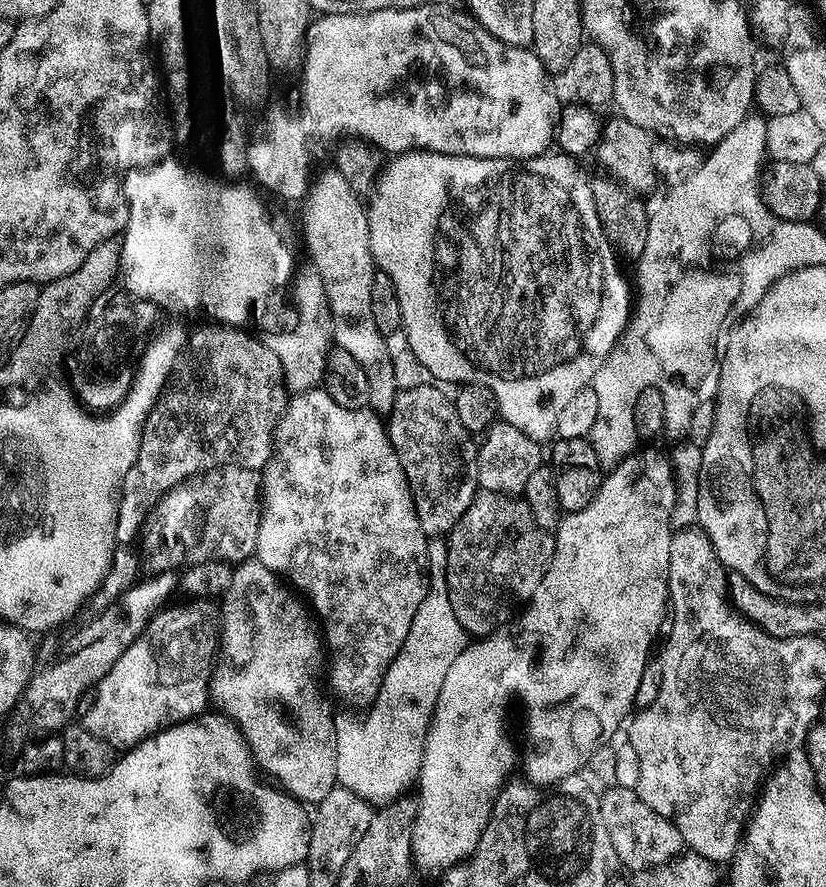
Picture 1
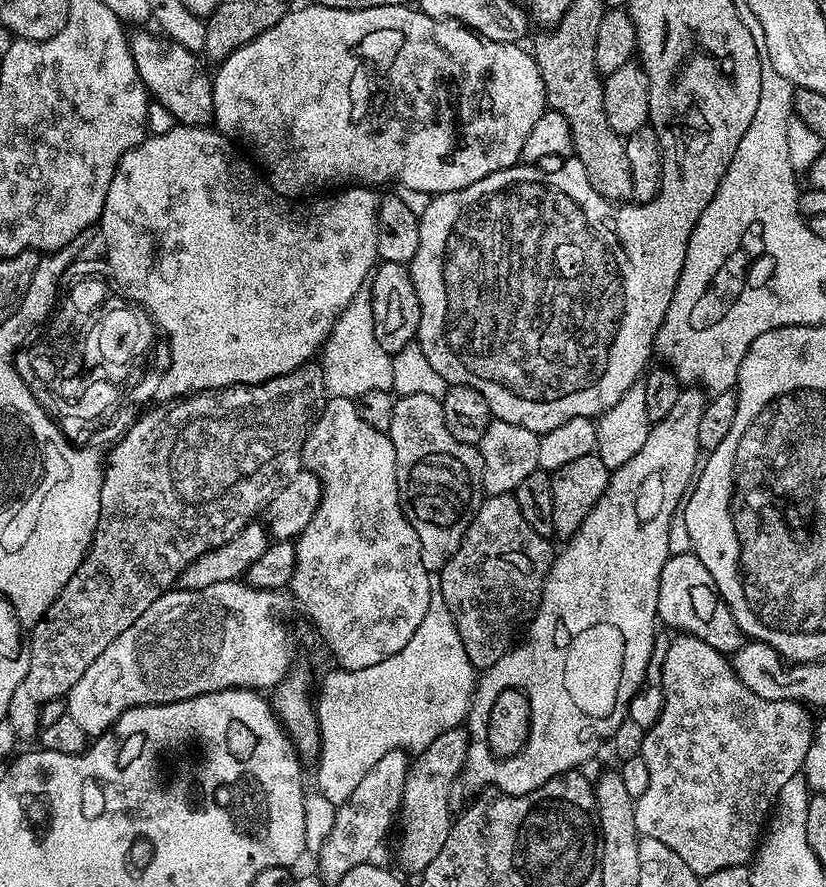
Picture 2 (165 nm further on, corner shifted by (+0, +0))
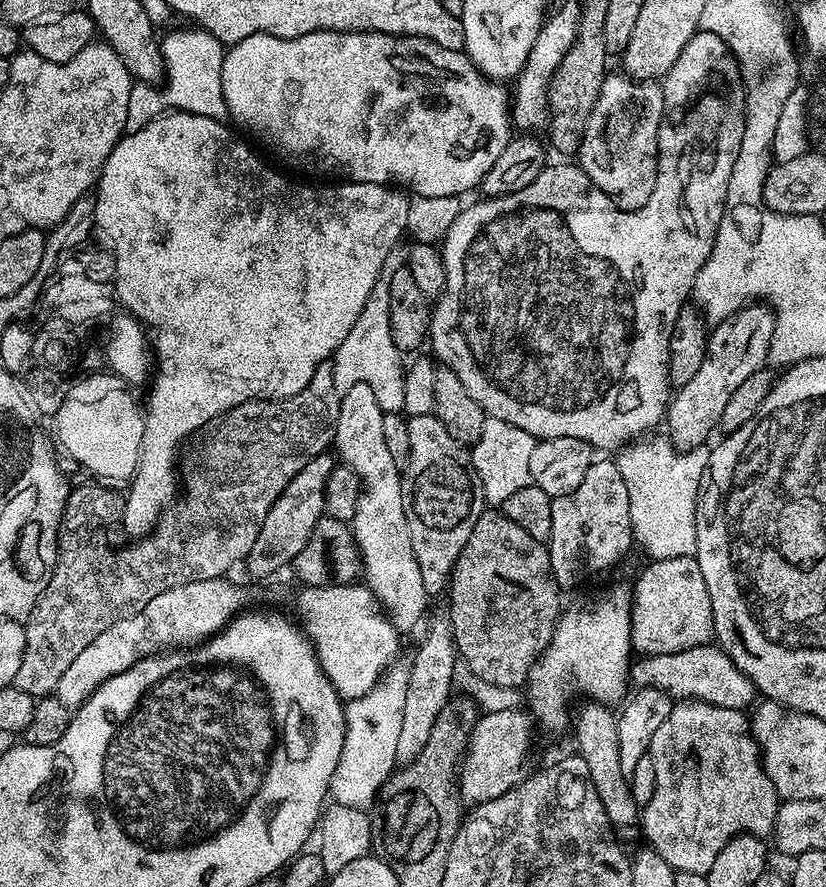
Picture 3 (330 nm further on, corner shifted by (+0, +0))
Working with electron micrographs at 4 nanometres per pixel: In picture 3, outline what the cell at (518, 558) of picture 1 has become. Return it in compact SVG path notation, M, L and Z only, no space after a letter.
M486 510L478 518L478 522L474 522L474 530L470 530L470 539L467 540L466 546L462 550L462 554L458 554L458 562L454 566L450 585L446 590L448 596L448 613L446 619L452 625L452 639L456 642L456 651L459 659L462 661L469 673L478 677L482 682L490 682L494 686L506 686L507 688L519 689L521 685L527 681L528 672L536 664L536 659L546 650L546 646L550 642L550 638L556 629L556 622L560 619L562 605L560 605L560 595L562 589L554 578L554 570L550 566L550 554L548 553L548 545L538 538L530 538L530 534L526 534L526 530L522 530L522 526L515 525L510 522L510 518L504 516L500 510Z

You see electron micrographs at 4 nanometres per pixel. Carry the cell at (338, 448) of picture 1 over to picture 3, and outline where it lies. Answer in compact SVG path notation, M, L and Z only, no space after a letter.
M350 386L340 398L334 452L336 448L339 463L354 470L360 479L362 495L350 527L360 551L363 583L376 595L395 628L407 634L423 618L430 597L426 586L422 586L422 574L418 571L418 560L414 558L406 510L402 506L402 468L390 458L382 434L384 414L370 386Z

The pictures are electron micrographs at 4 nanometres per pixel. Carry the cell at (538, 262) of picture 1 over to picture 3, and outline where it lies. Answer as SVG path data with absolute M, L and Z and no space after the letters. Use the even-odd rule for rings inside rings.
M698 30L686 42L682 54L678 54L678 62L662 81L664 89L664 113L660 127L660 153L658 154L658 170L654 194L650 194L650 202L636 212L623 212L617 208L602 190L592 185L592 179L584 169L572 164L556 164L546 166L526 186L517 192L505 196L480 198L477 204L461 207L460 213L442 239L442 253L446 266L446 286L444 292L435 301L432 308L432 327L430 329L430 348L436 351L435 359L443 367L454 370L462 381L462 386L470 390L470 398L482 406L488 416L502 418L502 422L510 422L510 426L518 426L518 430L526 430L526 434L540 440L550 438L582 438L594 450L612 448L619 450L631 444L637 438L651 433L656 423L665 419L670 403L670 385L668 382L668 347L670 334L678 314L686 307L686 301L692 295L692 287L698 278L698 270L702 270L702 262L710 258L710 250L714 246L714 238L718 234L718 226L722 222L726 190L730 182L730 174L734 170L734 162L738 150L742 146L744 133L744 79L740 77L740 63L726 46L726 42L718 34ZM688 200L688 220L684 217L684 203Z

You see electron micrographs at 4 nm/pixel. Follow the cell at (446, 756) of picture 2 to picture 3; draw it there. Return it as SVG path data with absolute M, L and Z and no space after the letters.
M520 708L485 712L477 719L458 773L458 791L465 805L485 804L488 800L506 794L524 779L524 763L532 748L532 728L534 721L531 715Z

